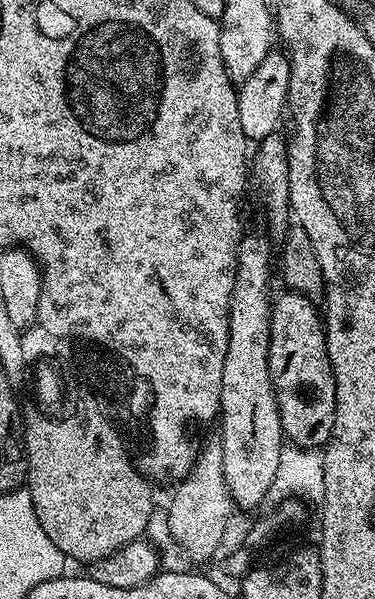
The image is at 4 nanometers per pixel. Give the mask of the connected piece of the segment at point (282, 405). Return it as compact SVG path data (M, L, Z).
M282 290L273 301L270 314L270 386L274 390L278 417L282 423L281 435L287 436L293 447L321 449L330 441L336 418L334 371L326 353L326 329L319 305L302 292Z

